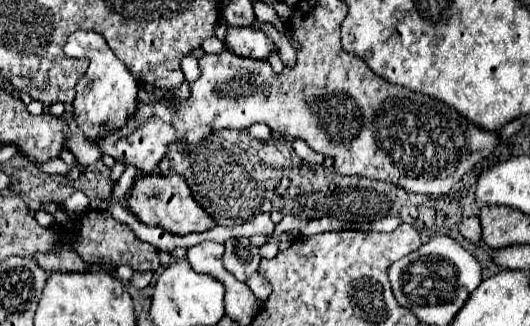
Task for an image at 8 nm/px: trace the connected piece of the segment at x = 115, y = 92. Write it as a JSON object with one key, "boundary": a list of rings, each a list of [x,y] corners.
{"boundary":[[[75,30],[67,38],[65,54],[89,60],[89,68],[77,84],[77,96],[73,102],[75,120],[79,124],[79,128],[83,130],[85,138],[93,142],[93,140],[105,136],[109,130],[123,126],[127,122],[127,118],[135,114],[139,84],[131,76],[131,72],[125,68],[125,64],[115,56],[115,52],[107,46],[107,40],[99,32]]]}

